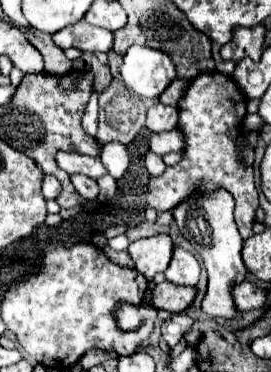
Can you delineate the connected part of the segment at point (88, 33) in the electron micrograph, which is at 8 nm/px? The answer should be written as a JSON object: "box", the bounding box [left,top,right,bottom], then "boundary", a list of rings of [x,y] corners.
{"box":[52,20,114,54],"boundary":[[[80,20],[80,22],[56,32],[52,36],[52,40],[62,50],[78,48],[82,52],[94,52],[94,54],[104,52],[104,54],[108,54],[112,50],[114,34],[106,28],[98,28],[98,26],[88,24],[86,20]]]}

